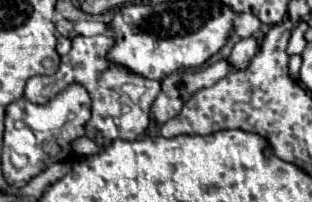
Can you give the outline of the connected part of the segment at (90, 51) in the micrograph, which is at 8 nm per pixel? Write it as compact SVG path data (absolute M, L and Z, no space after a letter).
M94 35L94 37L74 37L72 39L72 49L68 55L62 57L60 69L54 75L42 75L42 77L32 77L26 83L24 97L32 103L46 103L52 99L58 91L68 87L70 83L82 83L90 97L92 97L92 119L86 125L86 137L96 141L100 147L110 145L110 141L124 139L124 141L134 141L138 139L148 123L150 123L150 107L160 93L160 81L146 79L138 73L130 73L130 69L122 65L114 65L106 53L114 47L114 39L106 35Z

